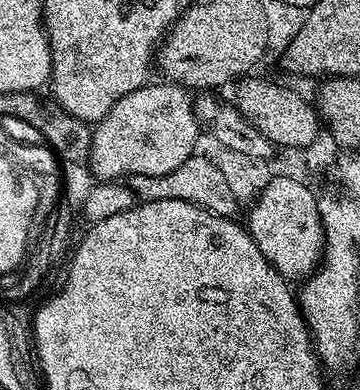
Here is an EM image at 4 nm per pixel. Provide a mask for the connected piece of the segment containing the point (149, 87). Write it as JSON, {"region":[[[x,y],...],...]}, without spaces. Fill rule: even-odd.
{"region":[[[150,82],[144,88],[127,94],[115,104],[92,129],[93,141],[89,147],[87,167],[101,182],[121,182],[135,174],[171,174],[175,166],[183,166],[193,155],[192,147],[199,131],[197,116],[193,113],[193,96],[176,82]]]}

